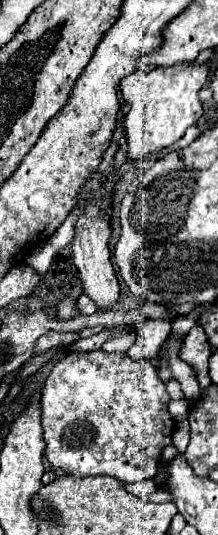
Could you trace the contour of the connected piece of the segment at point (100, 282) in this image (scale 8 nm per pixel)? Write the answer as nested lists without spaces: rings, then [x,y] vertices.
[[[99,199],[91,201],[91,205],[87,205],[83,215],[77,219],[75,237],[73,237],[73,243],[71,243],[71,259],[73,259],[73,265],[79,271],[83,291],[97,303],[99,309],[109,309],[119,297],[119,283],[117,283],[117,277],[115,277],[115,271],[113,271],[113,265],[111,265],[111,253],[109,253],[109,247],[107,247],[107,241],[109,241],[109,235],[111,235],[109,217],[101,211],[99,205],[101,205]]]

